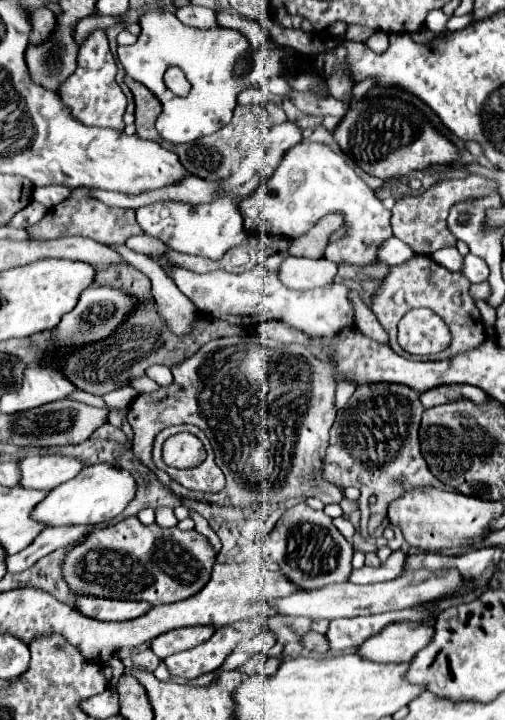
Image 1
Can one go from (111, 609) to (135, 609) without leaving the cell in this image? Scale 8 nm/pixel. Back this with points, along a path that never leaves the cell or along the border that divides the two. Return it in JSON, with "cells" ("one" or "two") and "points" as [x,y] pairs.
{"cells":"one","points":[[123,611]]}

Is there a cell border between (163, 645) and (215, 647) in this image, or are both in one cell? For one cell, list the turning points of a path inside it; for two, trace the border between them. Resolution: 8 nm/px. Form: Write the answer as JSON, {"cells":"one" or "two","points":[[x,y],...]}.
{"cells":"two","points":[[163,660],[172,654],[189,650],[199,643],[206,642],[215,632]]}

